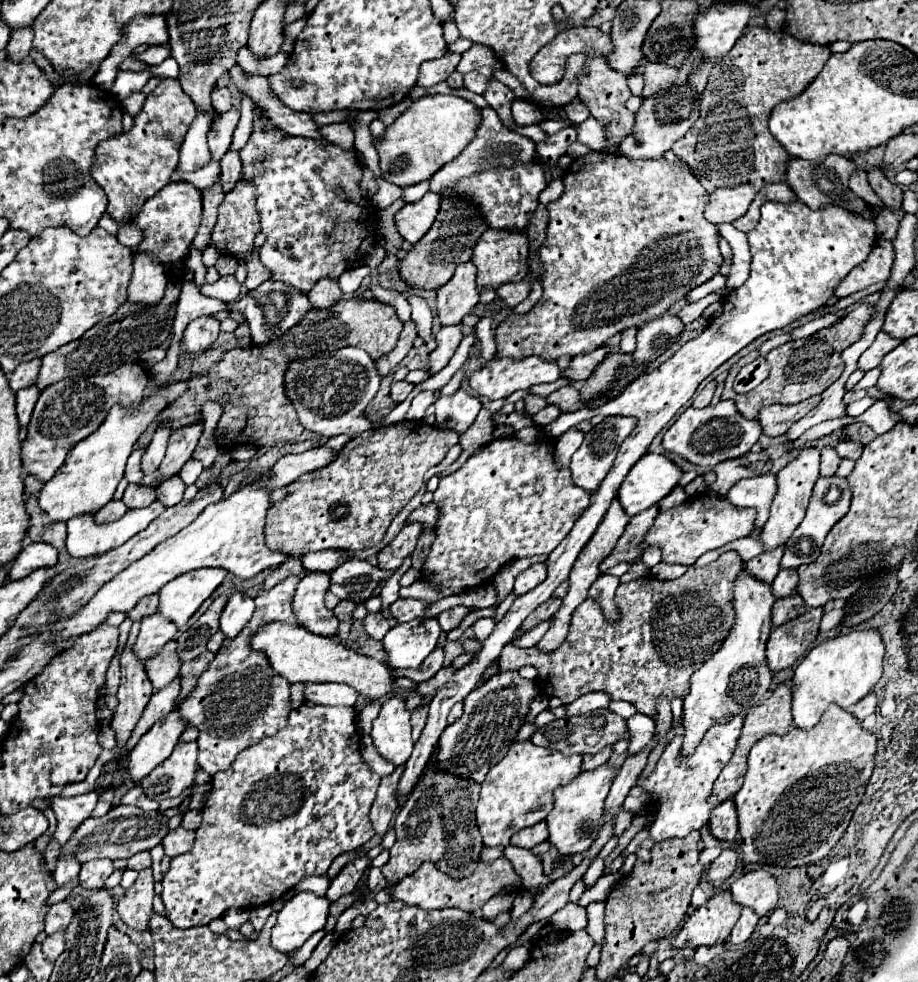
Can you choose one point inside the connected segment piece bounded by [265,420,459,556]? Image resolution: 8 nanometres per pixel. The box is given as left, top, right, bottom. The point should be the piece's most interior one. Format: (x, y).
(348, 505)

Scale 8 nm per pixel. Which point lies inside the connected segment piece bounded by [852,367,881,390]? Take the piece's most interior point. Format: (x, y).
(870, 378)

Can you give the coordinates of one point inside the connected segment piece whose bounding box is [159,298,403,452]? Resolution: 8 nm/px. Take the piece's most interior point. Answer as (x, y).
(257, 412)

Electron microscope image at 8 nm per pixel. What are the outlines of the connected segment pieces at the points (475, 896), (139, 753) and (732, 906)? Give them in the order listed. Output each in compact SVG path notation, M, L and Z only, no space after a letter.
M499 858L491 866L479 862L473 876L469 876L465 880L453 880L447 874L443 874L439 868L435 868L431 862L425 862L415 874L401 880L393 890L395 890L397 900L403 900L403 902L419 906L419 908L449 908L449 906L453 906L453 908L461 908L465 912L477 914L489 898L499 894L509 884L513 884L515 888L521 888L521 878L515 874L515 870L507 858Z
M173 710L161 720L161 724L157 722L139 740L139 744L129 754L129 774L135 784L139 784L155 766L159 766L173 752L185 728L185 720L181 720L181 714Z
M723 890L707 900L705 906L697 908L683 924L679 934L671 940L671 948L699 948L723 944L735 922L739 920L741 906L731 900L731 892Z

